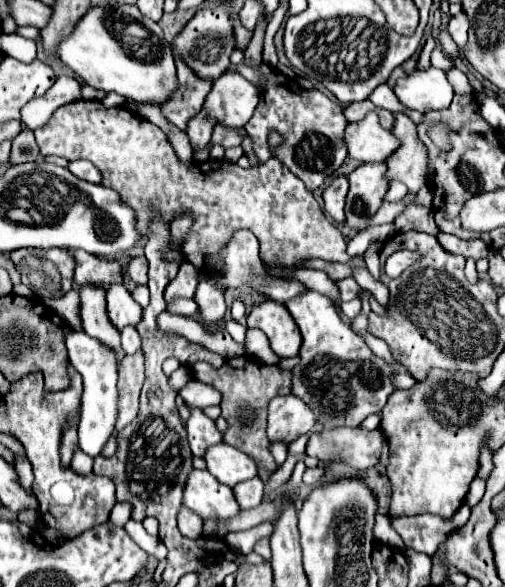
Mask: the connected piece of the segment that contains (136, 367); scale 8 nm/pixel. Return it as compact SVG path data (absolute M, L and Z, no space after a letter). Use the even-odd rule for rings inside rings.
M141 351L131 357L123 357L121 369L119 369L119 419L117 419L119 431L127 423L131 423L139 413L139 393L141 393L143 381L145 381L145 375L143 375Z

